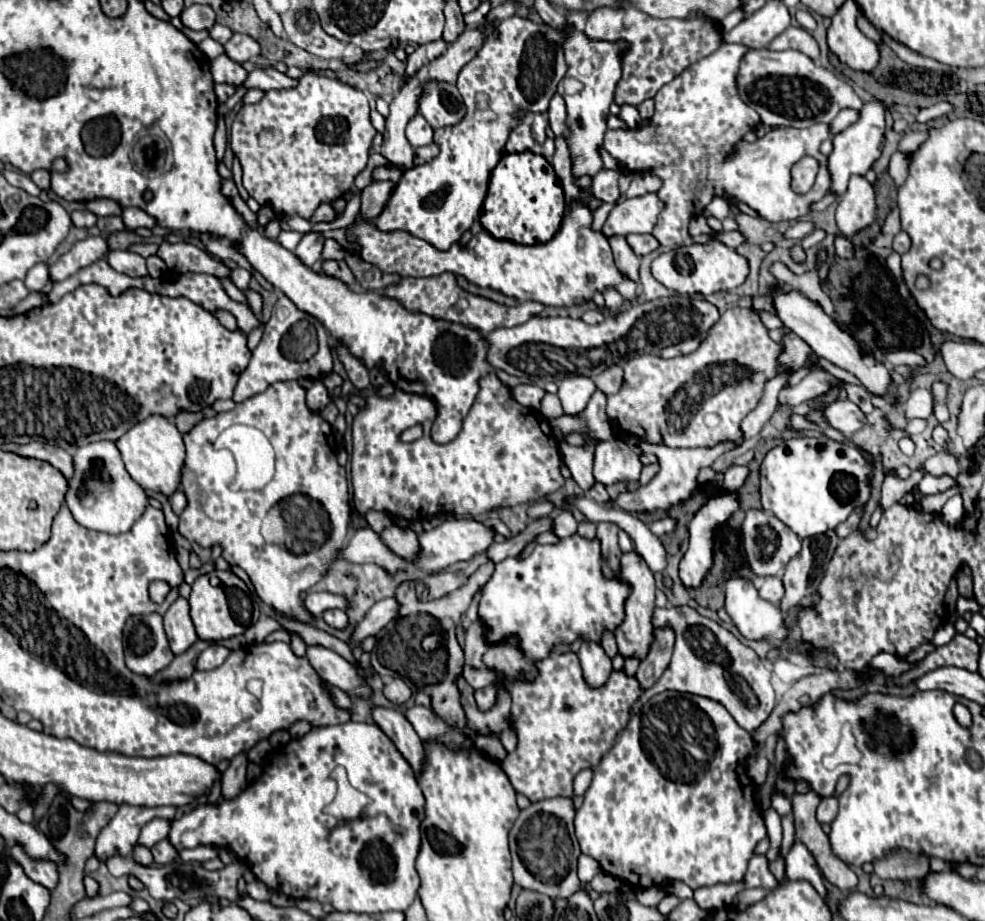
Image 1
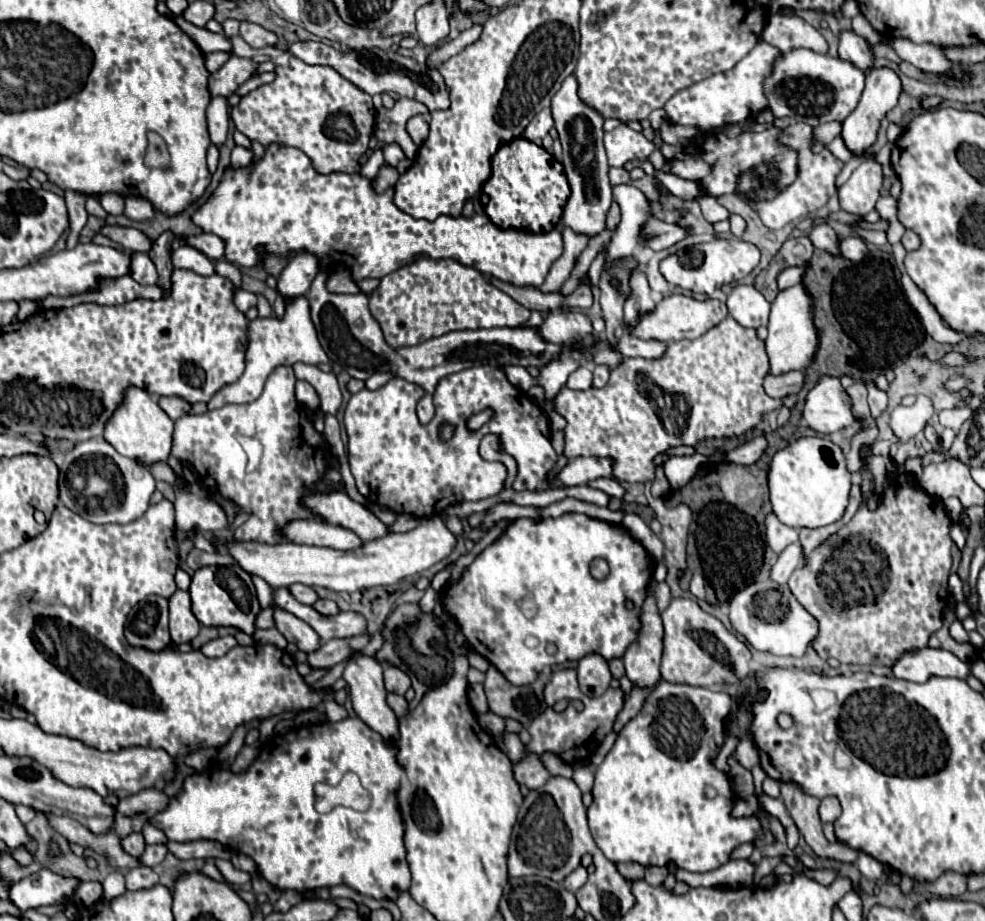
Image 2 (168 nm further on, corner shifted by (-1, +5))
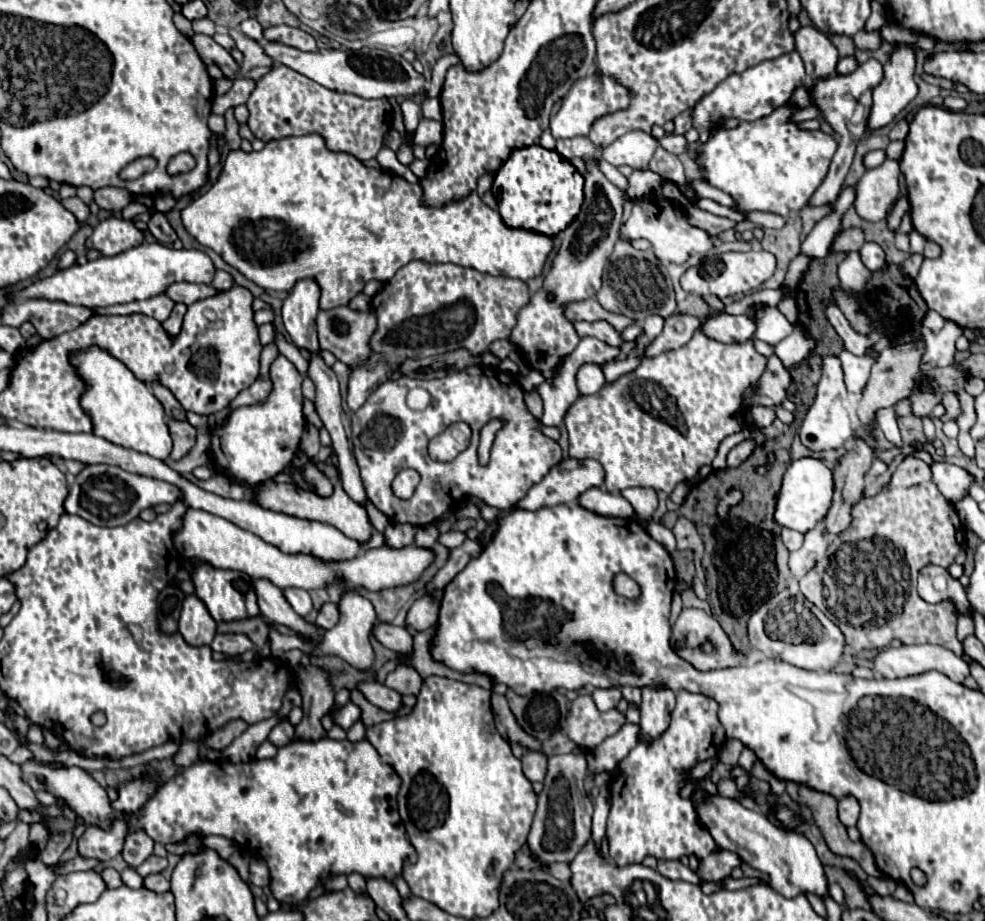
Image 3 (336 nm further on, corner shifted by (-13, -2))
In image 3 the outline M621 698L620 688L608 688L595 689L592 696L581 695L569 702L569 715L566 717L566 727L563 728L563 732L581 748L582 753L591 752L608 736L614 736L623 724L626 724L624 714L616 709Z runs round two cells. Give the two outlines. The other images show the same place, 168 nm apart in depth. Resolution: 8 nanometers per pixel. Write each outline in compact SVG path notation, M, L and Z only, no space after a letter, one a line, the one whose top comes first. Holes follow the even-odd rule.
M620 688L595 689L592 695L592 700L594 700L594 704L601 713L616 709L621 698Z
M581 695L569 702L563 732L586 754L608 736L614 736L623 724L626 724L625 716L617 709L601 713L591 695Z

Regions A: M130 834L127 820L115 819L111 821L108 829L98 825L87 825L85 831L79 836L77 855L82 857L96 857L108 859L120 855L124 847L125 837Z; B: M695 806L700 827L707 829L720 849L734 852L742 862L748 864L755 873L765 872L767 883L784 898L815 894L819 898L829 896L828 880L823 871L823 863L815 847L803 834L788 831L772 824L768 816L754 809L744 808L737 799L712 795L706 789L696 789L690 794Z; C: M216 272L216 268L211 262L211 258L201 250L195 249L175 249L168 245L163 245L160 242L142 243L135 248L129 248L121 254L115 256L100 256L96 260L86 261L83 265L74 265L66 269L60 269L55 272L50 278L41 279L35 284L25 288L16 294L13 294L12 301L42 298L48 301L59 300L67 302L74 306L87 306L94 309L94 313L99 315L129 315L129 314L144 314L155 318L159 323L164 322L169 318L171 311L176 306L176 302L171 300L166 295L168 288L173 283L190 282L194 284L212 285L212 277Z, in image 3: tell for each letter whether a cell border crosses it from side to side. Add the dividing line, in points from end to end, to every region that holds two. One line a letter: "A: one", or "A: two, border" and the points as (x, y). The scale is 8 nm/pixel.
A: one
B: one
C: two, border (165, 295), (159, 294), (144, 299), (134, 299), (132, 301), (93, 308)

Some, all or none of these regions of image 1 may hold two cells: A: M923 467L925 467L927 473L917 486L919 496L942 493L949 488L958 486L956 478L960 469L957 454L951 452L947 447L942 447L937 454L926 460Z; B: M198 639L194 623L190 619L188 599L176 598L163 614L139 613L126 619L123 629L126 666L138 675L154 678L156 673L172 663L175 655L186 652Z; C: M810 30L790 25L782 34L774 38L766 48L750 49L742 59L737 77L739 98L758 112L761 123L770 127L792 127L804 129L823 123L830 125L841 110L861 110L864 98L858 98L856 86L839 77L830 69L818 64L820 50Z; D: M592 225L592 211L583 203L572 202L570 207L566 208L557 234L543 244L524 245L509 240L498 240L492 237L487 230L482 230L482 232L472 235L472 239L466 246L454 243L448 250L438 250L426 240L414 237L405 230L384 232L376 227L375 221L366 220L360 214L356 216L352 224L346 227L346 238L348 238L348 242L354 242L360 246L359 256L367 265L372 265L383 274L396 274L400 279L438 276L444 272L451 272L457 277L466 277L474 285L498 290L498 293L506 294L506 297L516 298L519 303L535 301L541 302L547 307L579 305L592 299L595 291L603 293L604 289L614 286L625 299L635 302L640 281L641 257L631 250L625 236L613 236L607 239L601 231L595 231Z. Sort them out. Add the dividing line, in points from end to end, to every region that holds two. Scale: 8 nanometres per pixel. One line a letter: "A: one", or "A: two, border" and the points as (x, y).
A: two, border (927, 473), (933, 475), (946, 473), (955, 479)
B: two, border (162, 614), (162, 624), (168, 645), (175, 654)
C: two, border (767, 46), (773, 50), (797, 49), (817, 62)
D: two, border (609, 239), (609, 248), (615, 266), (626, 277), (637, 283)

